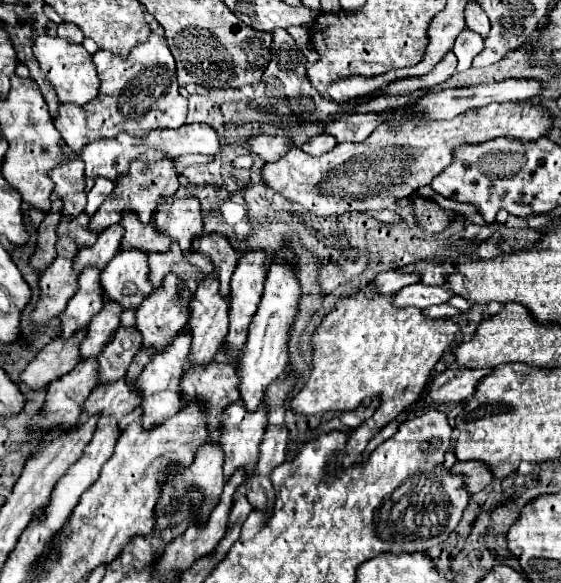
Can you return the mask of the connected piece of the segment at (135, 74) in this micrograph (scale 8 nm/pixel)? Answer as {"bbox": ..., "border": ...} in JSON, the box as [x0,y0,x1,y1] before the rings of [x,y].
{"bbox":[55,33,187,151],"border":[[[151,33],[151,39],[139,47],[133,47],[127,57],[99,49],[93,55],[93,63],[101,81],[99,95],[85,105],[61,105],[55,117],[55,127],[63,135],[69,149],[79,151],[87,143],[113,139],[117,133],[145,137],[155,129],[175,129],[185,123],[187,99],[179,95],[175,61],[165,37]]]}

